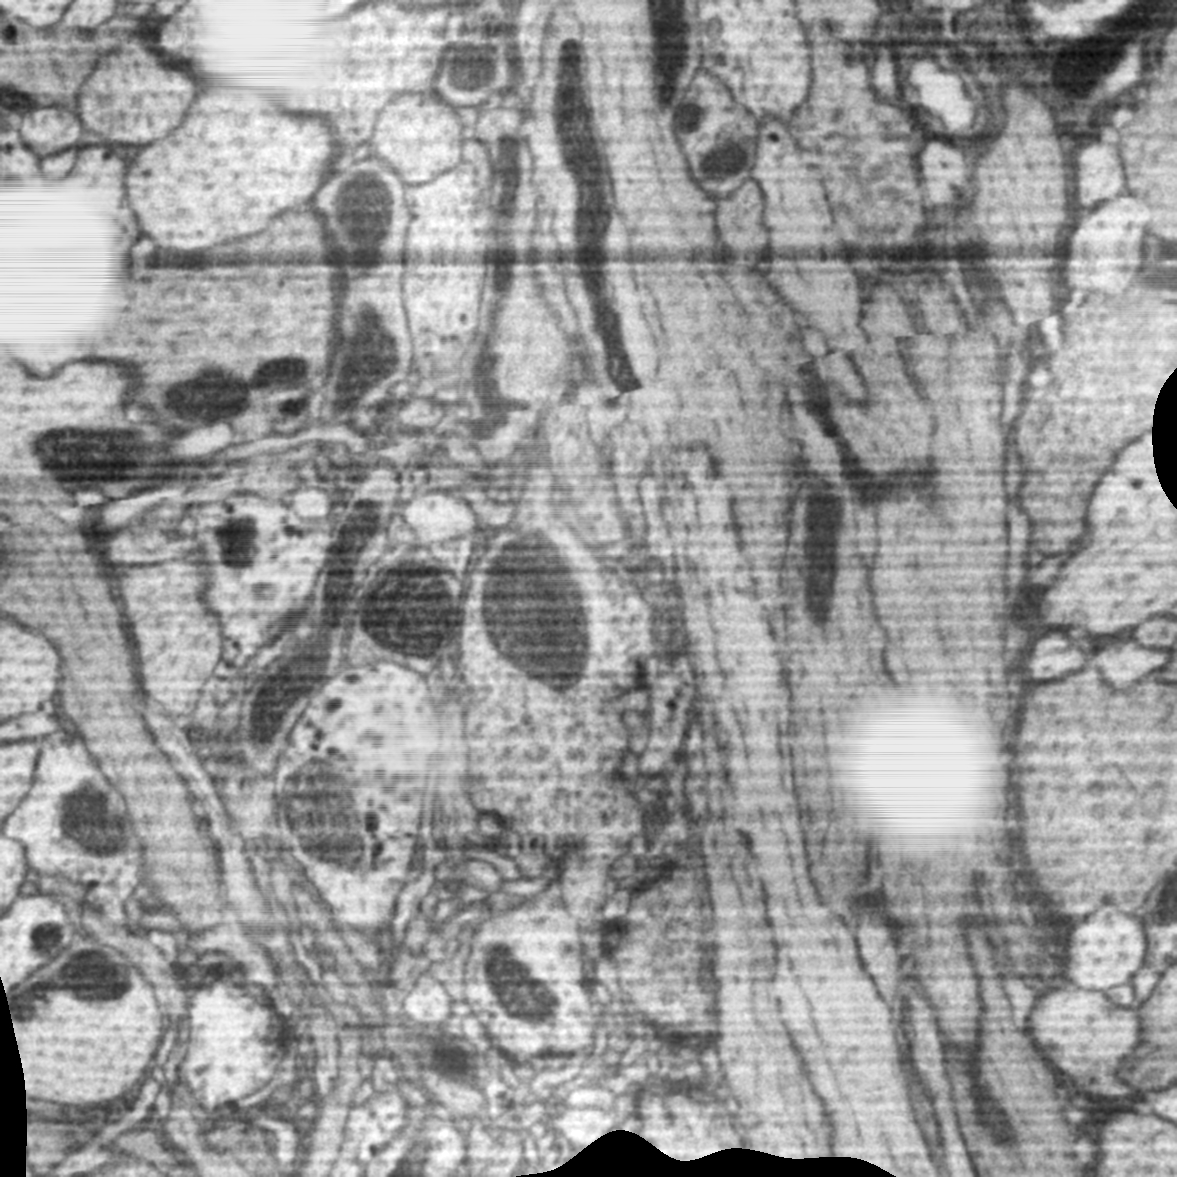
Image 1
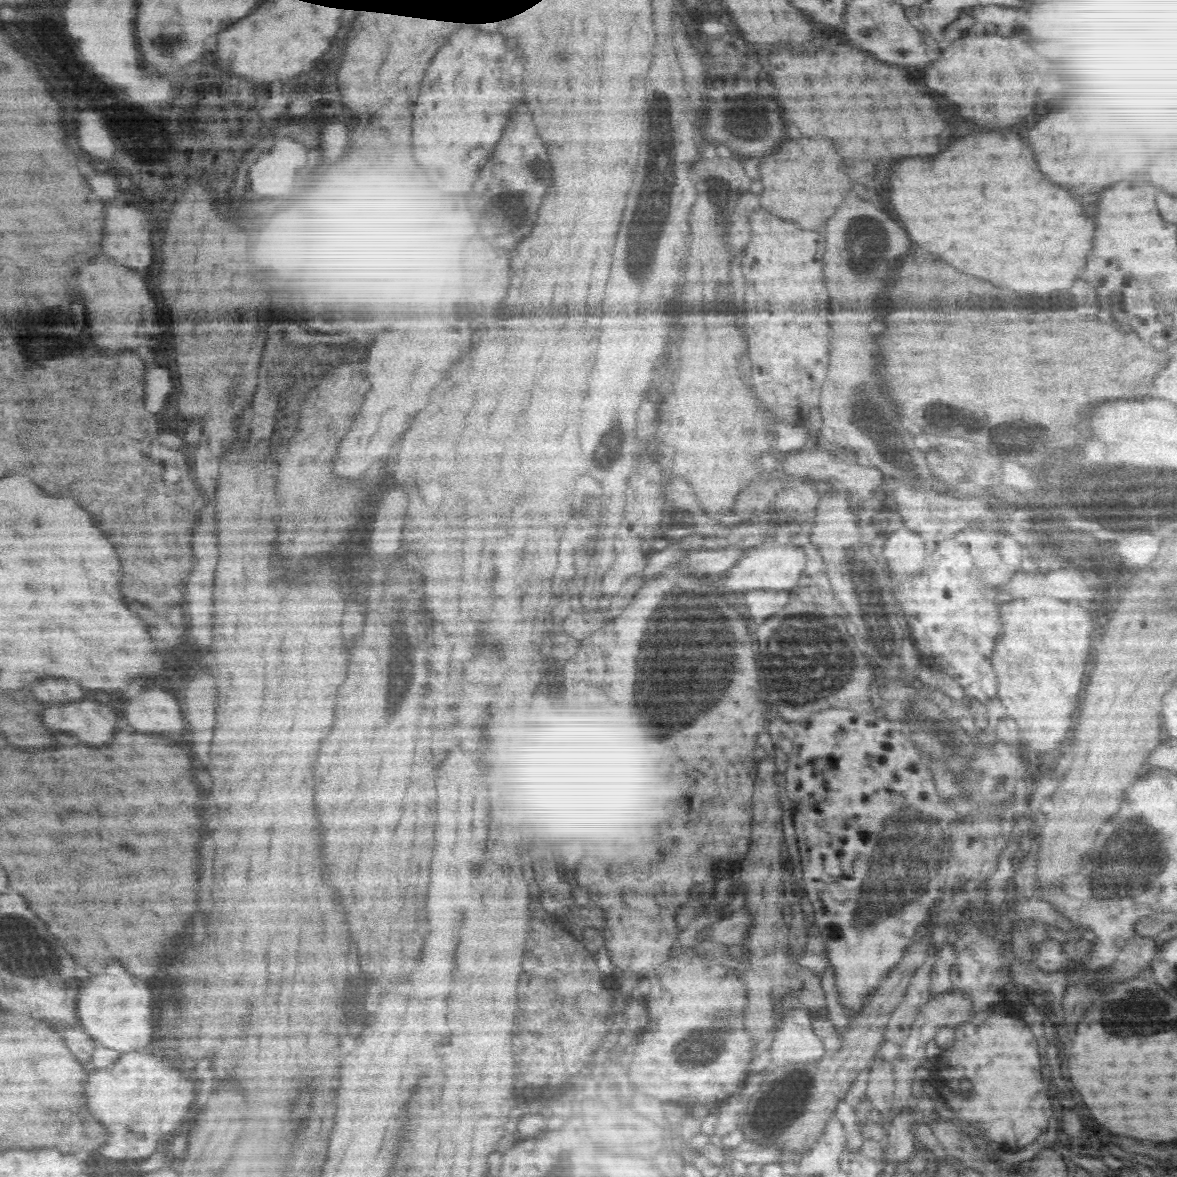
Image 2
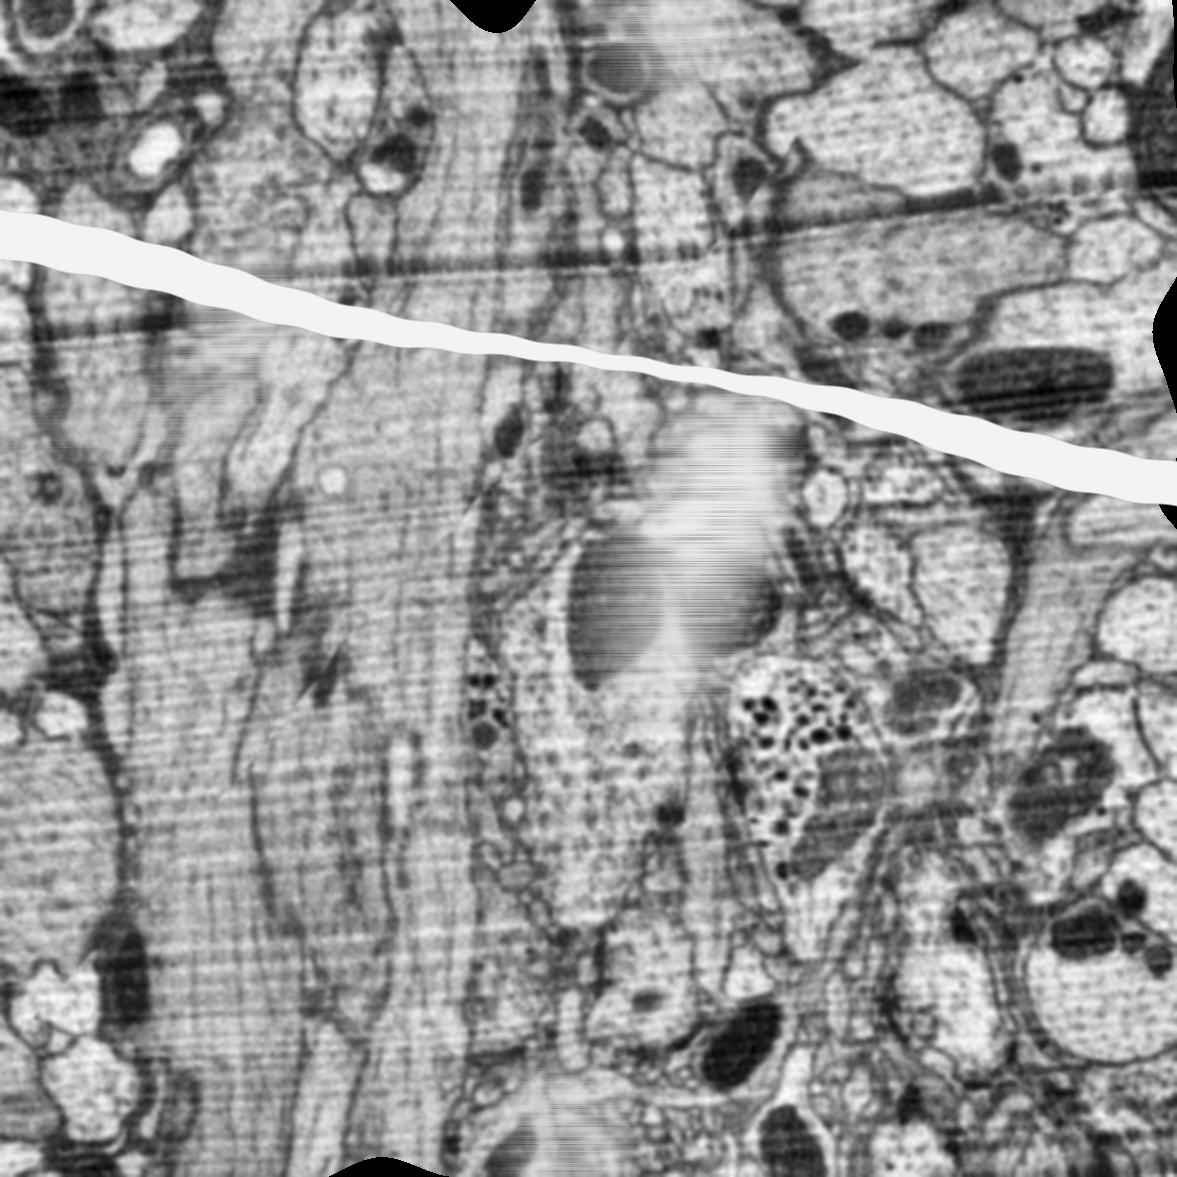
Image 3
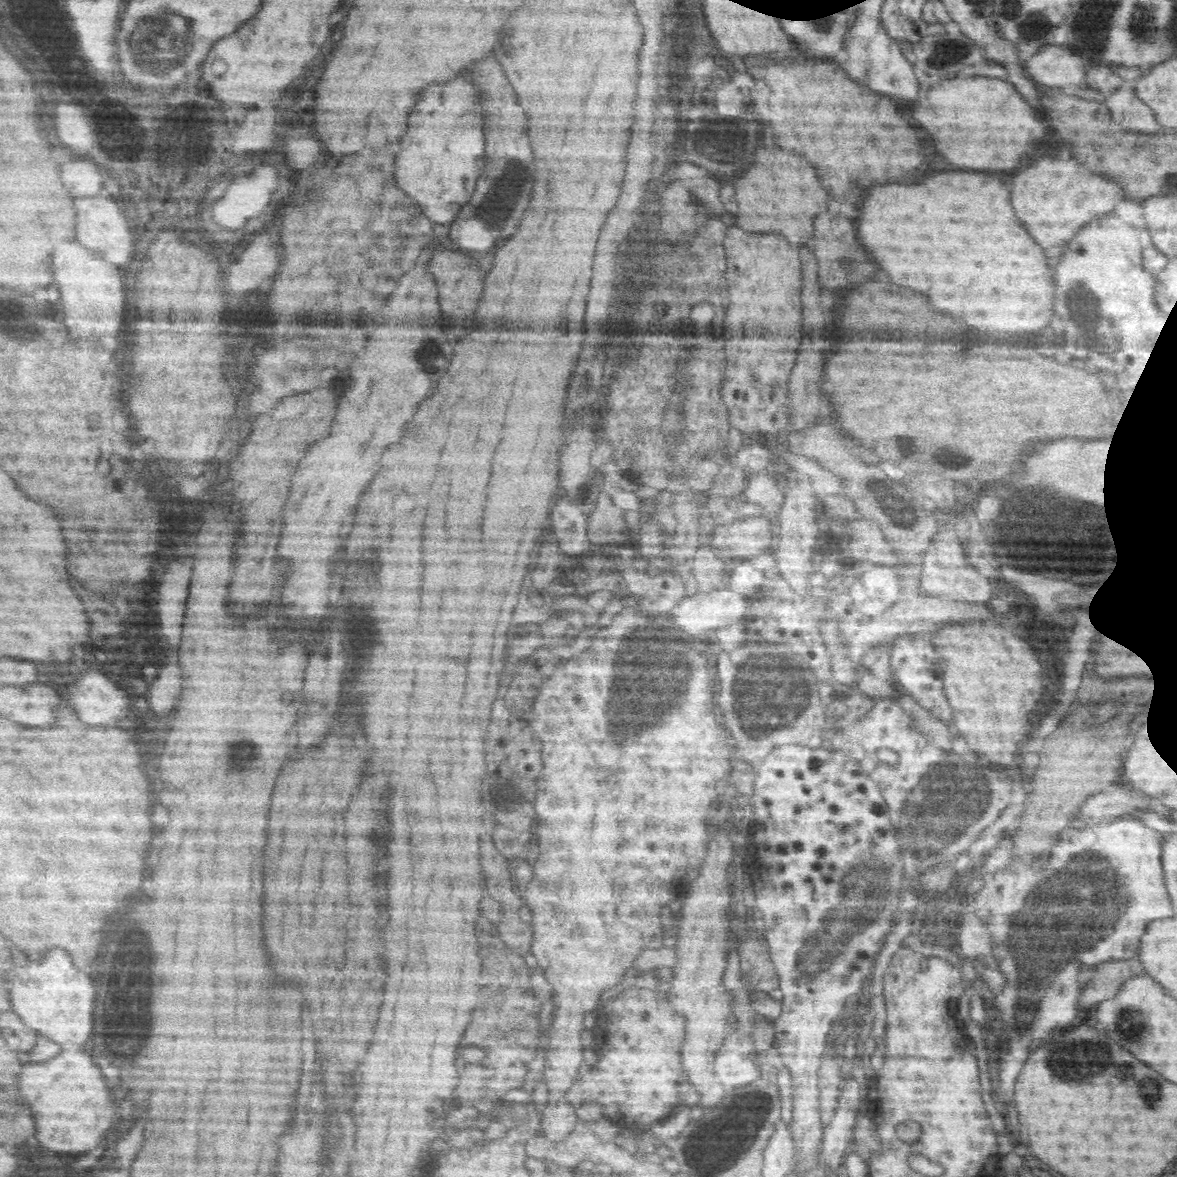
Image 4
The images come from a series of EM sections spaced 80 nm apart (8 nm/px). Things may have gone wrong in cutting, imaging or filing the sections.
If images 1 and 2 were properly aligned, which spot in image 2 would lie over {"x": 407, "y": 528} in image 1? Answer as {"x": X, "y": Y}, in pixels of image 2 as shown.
{"x": 811, "y": 571}

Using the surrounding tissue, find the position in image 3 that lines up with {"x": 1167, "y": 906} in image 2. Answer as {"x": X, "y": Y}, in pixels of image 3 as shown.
{"x": 1114, "y": 816}

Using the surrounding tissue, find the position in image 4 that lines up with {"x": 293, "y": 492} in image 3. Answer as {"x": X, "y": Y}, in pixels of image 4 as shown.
{"x": 364, "y": 508}

